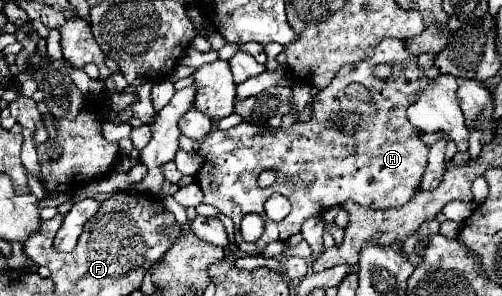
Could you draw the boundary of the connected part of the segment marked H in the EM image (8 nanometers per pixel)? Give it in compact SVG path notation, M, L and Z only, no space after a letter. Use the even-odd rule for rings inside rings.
M385 39L371 59L345 65L335 79L319 91L313 101L313 117L309 123L293 123L289 129L241 123L227 131L211 131L199 147L205 163L195 175L195 181L205 195L203 203L217 207L233 219L237 247L249 255L261 255L265 245L271 241L287 241L291 235L301 231L305 219L321 215L329 207L341 205L349 199L371 209L403 207L419 191L421 173L425 171L425 143L421 141L421 131L409 123L405 111L409 103L417 99L417 91L423 91L429 83L433 83L433 79L429 79L417 65L417 55L409 53L403 41ZM379 63L401 65L403 71L397 79L379 79L373 75L373 67ZM351 83L363 85L371 93L371 103L357 101L363 103L361 113L367 123L363 123L355 135L345 135L331 125L331 115L345 111L351 103L345 93ZM267 169L277 171L277 181L271 187L261 189L257 185L257 177ZM305 171L317 175L317 181L311 187L295 189L285 183L287 177ZM273 193L281 193L291 201L293 209L283 221L271 221L265 215L263 205ZM247 213L257 213L265 221L265 231L255 243L245 243L239 231L239 223Z

